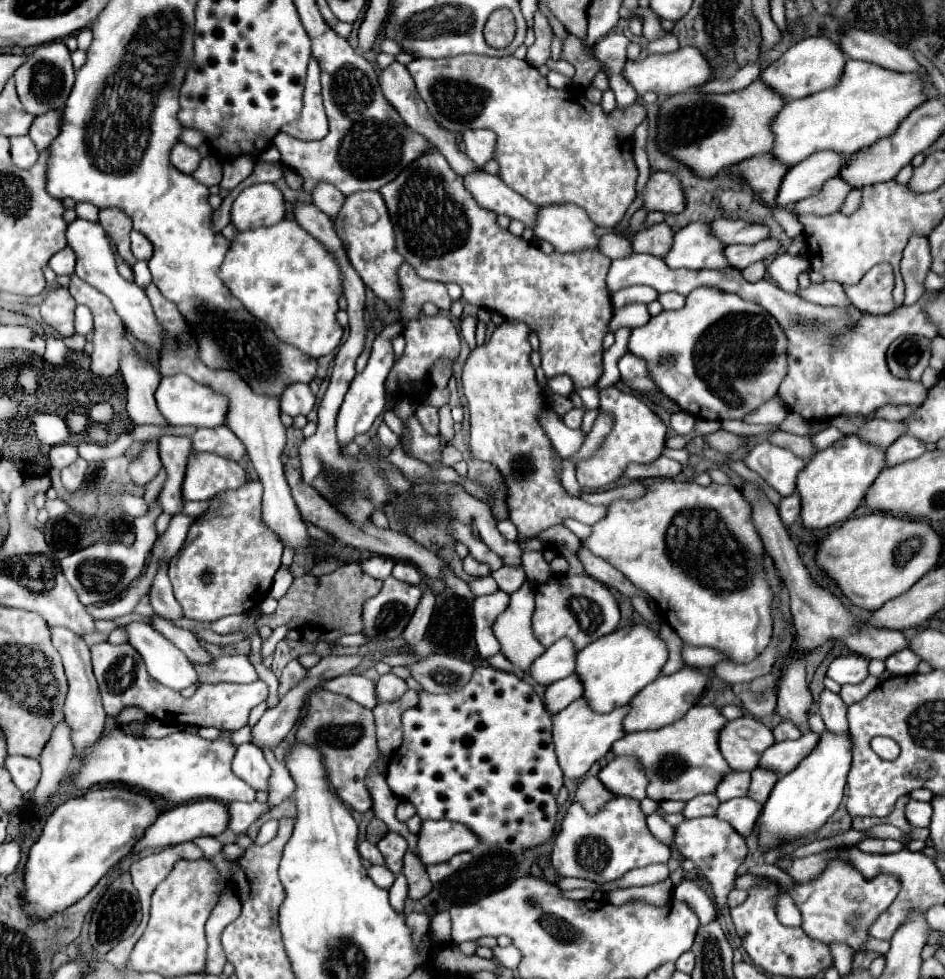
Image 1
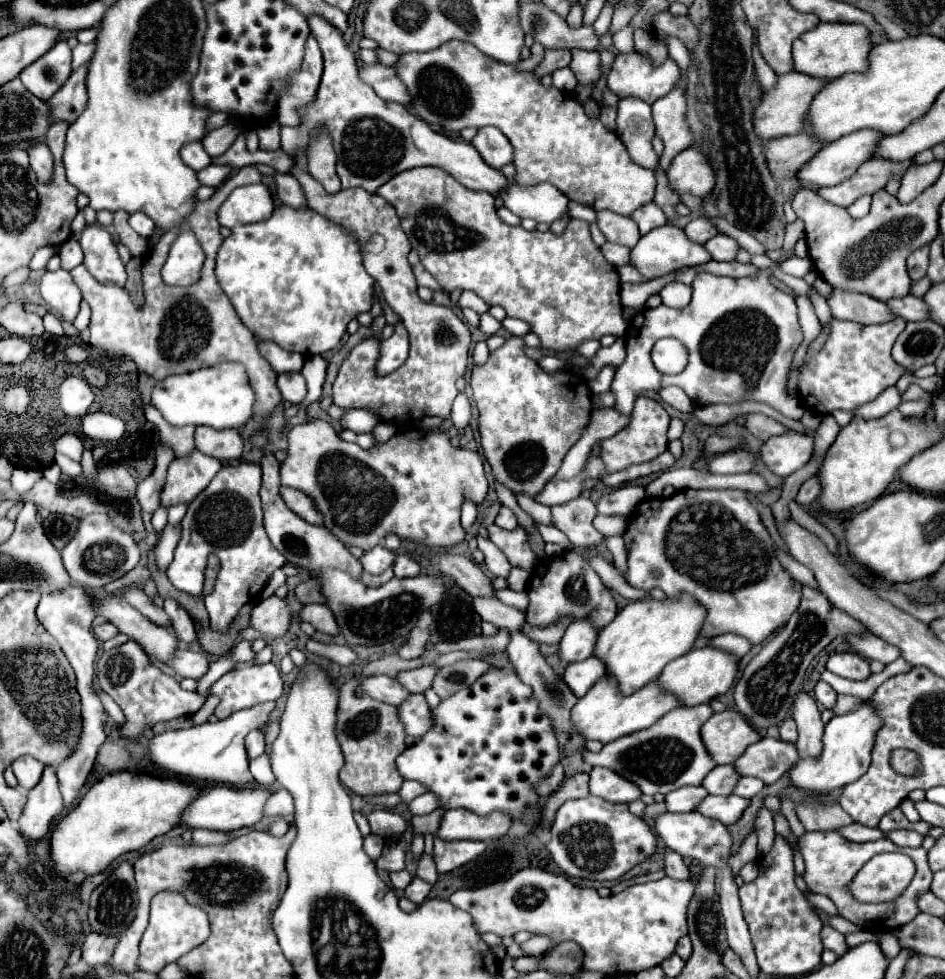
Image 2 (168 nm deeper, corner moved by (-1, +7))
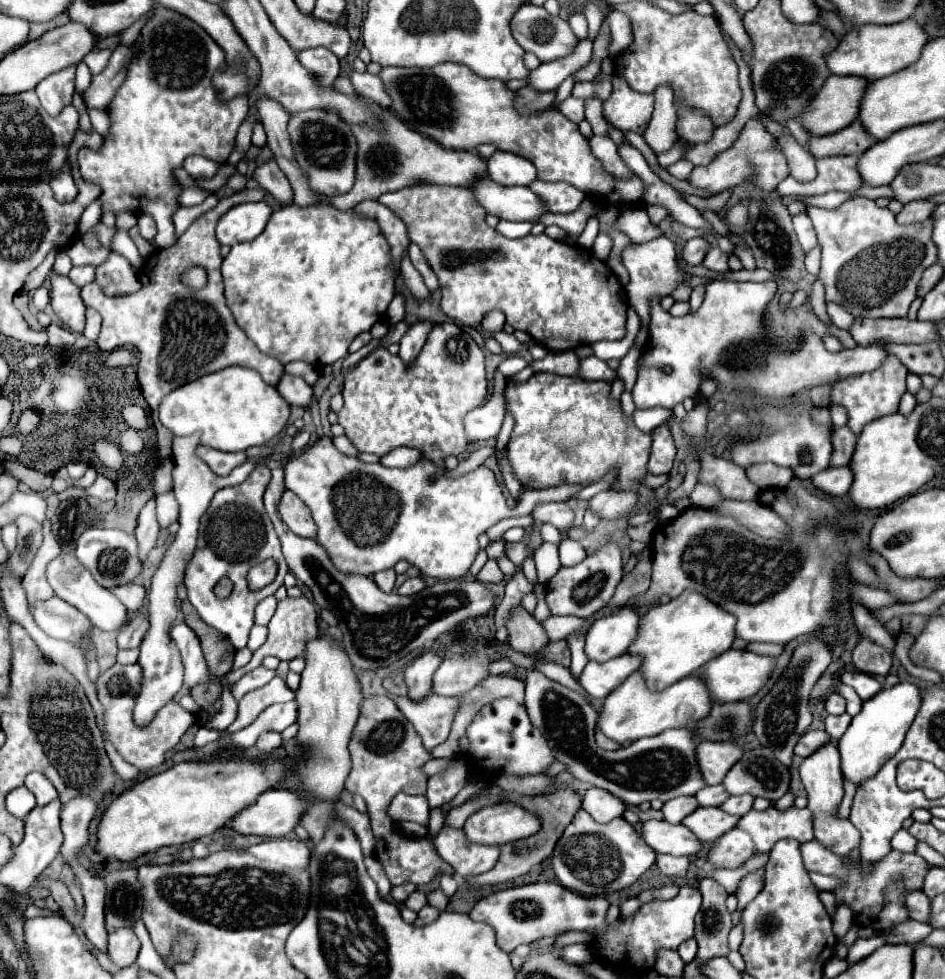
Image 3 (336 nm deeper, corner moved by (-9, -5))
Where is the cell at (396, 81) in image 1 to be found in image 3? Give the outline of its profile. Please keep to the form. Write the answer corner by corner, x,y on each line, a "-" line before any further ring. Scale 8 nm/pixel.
352,70
348,74
350,78
350,84
356,92
360,92
360,96
366,96
370,100
374,100
376,104
388,108
388,92
384,92
384,84
380,84
380,78
378,76
372,76
368,72
360,74
356,70

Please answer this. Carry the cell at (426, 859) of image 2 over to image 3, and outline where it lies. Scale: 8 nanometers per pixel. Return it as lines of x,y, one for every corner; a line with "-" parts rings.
434,890
434,892
428,894
428,904
434,906
434,908
438,908
440,912
444,912
446,904
448,904
448,898
442,894
442,890

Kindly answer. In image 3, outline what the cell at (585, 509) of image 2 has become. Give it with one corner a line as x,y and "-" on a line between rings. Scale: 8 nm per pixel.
548,502
548,504
538,504
532,510
532,518
536,522
550,522
558,530
568,530
574,520
574,512
568,508
566,502

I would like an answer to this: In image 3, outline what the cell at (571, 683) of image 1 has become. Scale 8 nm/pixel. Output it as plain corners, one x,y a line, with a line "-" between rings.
622,654
618,658
612,658
608,662
588,662
582,676
580,676
580,684
586,688
586,692
594,698
594,700
604,700
614,688
618,688
622,684
622,680
626,680
632,672
636,672
640,668
640,656
634,654

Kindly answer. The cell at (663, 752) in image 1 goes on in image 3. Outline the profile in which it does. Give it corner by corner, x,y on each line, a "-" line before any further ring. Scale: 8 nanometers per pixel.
528,670
526,710
532,726
548,740
554,758
562,762
574,778
608,790
612,796
624,800
624,804
638,806
656,798
666,802
676,796
692,796
704,786
694,750
700,740
696,740
688,728
666,730
652,738
640,738
628,748
604,752
594,742
596,710
578,692
548,680
536,670

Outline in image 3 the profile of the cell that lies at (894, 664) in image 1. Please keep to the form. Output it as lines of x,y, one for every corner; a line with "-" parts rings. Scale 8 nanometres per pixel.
860,638
858,646
852,652
852,662
860,672
872,676
886,676
892,668
892,654
882,646
874,644
872,640

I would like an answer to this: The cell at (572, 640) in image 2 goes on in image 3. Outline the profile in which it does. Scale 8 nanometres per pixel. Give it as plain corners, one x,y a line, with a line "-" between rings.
626,604
606,618
592,624
586,634
586,654
594,662
606,662
610,658
626,654
634,642
640,626
640,614
636,606

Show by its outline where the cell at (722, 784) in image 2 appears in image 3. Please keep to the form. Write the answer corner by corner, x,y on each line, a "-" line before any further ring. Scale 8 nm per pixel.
704,786
696,792
696,800
700,806
720,806
724,798
728,798
728,792
724,792
722,786

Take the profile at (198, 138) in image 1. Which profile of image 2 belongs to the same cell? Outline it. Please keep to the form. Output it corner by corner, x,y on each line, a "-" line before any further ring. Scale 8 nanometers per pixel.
214,112
214,114
210,114
208,120
206,120
206,132
212,132
212,130
224,126
226,122
228,122
228,114
224,114
224,112

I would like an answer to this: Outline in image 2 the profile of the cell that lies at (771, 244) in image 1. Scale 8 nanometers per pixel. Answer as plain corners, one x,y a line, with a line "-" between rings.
726,234
714,236
714,238
708,240
704,246
706,246
708,252
712,254
712,258
718,260
718,262
732,262
732,260
736,260
736,254
738,254
738,250
740,250
740,244
738,244
734,238
726,236

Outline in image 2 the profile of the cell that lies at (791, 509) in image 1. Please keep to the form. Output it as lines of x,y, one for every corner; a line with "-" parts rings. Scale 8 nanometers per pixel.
812,476
810,480
806,480
806,482
800,486
794,502
800,504
800,506
808,506
810,502
814,502
814,500
818,498
818,494
820,494
820,484
818,484
818,478

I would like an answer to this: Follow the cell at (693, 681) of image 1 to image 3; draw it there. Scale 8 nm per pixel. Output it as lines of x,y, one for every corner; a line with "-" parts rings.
726,650
724,654
712,658
708,664
704,664
696,676
700,676
706,682
706,688
714,700
728,700
728,702
736,702
736,700
748,700
750,696
754,696
772,676
772,670
776,668
776,658
772,656
762,656
762,654
754,654
748,650

